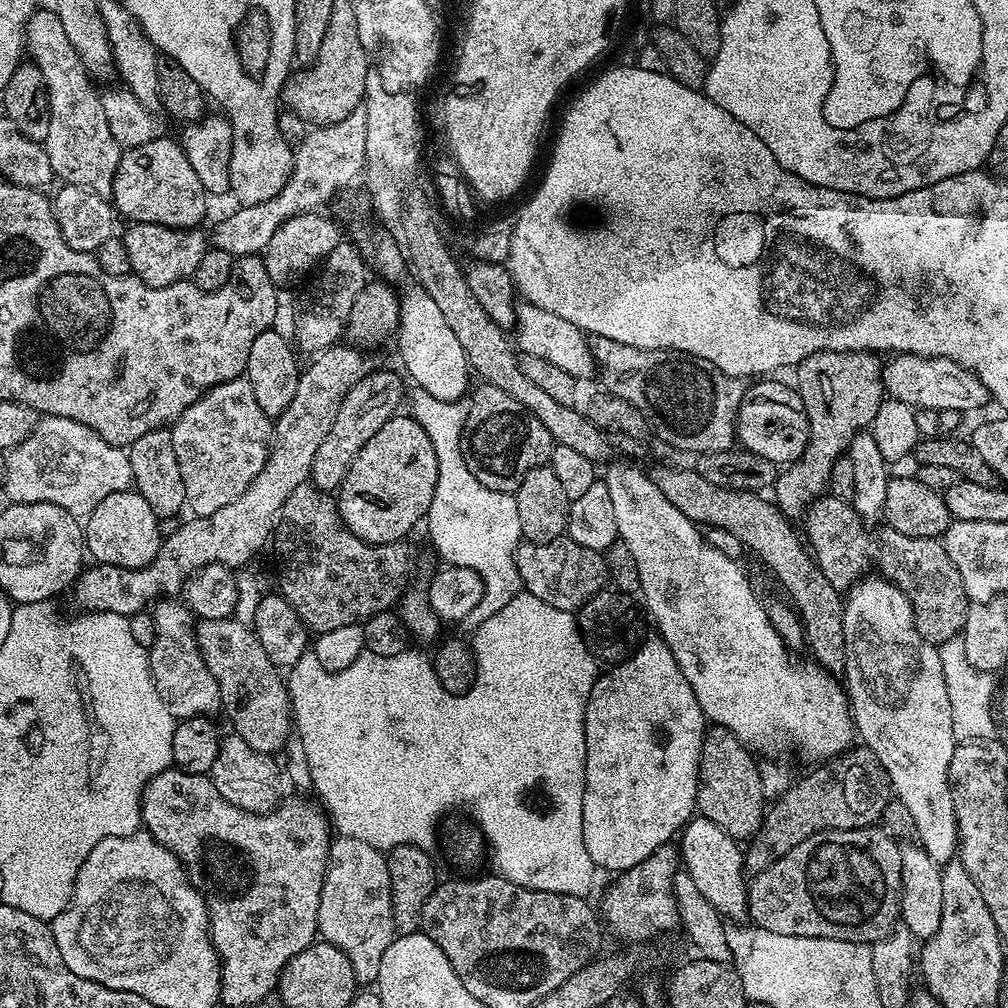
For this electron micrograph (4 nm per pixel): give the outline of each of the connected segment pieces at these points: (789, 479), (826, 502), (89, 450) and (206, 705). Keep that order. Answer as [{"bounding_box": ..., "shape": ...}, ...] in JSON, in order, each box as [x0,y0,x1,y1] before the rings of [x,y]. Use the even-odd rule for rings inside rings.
[{"bounding_box":[774,352,886,518],"shape":[[[816,352],[813,356],[807,356],[795,369],[794,388],[804,404],[804,413],[808,415],[809,438],[803,456],[795,464],[785,467],[779,473],[774,485],[775,503],[785,516],[789,518],[796,518],[798,514],[800,516],[805,511],[806,505],[815,501],[825,491],[827,482],[832,476],[832,467],[847,453],[852,437],[871,429],[880,404],[886,400],[880,360],[879,355],[870,352]]]},{"bounding_box":[804,496,970,646],"shape":[[[833,496],[819,497],[805,513],[806,532],[804,531],[811,555],[822,574],[831,585],[841,589],[849,589],[857,583],[866,570],[872,566],[883,579],[891,581],[896,588],[902,590],[904,596],[912,604],[912,615],[919,636],[928,644],[939,646],[955,639],[964,629],[965,618],[968,616],[970,601],[962,586],[961,575],[949,560],[941,541],[930,539],[914,539],[909,535],[900,534],[889,528],[882,529],[880,535],[870,534],[865,527],[863,517],[860,517],[851,503]]]},{"bounding_box":[4,415,133,517],"shape":[[[41,415],[31,434],[7,450],[4,460],[4,492],[14,504],[57,504],[70,515],[87,517],[108,494],[117,494],[133,487],[132,467],[127,451],[121,445],[106,442],[94,430],[61,416]]]},{"bounding_box":[150,636,222,718],"shape":[[[168,636],[165,640],[160,640],[156,644],[156,649],[151,649],[150,663],[152,665],[153,677],[168,705],[177,717],[187,718],[190,716],[208,716],[212,712],[220,712],[222,705],[220,702],[220,687],[218,682],[214,682],[214,674],[206,670],[206,662],[200,653],[200,647],[196,645],[195,639],[180,636],[175,640]]]}]

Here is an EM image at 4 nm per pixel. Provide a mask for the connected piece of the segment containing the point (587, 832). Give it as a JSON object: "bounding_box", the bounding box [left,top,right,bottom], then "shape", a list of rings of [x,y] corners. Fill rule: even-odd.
{"bounding_box":[582,635,706,874],"shape":[[[659,635],[645,639],[627,658],[619,661],[608,673],[597,675],[596,685],[590,690],[590,698],[586,702],[584,715],[584,737],[586,738],[586,774],[584,775],[584,797],[582,798],[582,834],[586,842],[586,854],[590,854],[592,863],[597,869],[604,868],[611,874],[619,874],[633,868],[638,862],[652,856],[654,850],[665,847],[668,840],[677,835],[697,811],[696,791],[700,785],[700,751],[706,735],[704,712],[698,706],[698,698],[694,698],[694,690],[690,690],[690,682],[682,674],[674,654],[668,649],[668,643]]]}

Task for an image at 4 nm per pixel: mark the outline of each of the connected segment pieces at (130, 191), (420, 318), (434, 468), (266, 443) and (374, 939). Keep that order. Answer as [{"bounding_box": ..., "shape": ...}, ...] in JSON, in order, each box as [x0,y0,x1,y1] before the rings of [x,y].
[{"bounding_box":[111,135,210,230],"shape":[[[157,135],[156,139],[127,149],[121,155],[114,174],[111,203],[128,222],[161,224],[177,230],[203,225],[210,197],[202,182],[198,182],[198,174],[186,158],[183,143],[164,135]]]},{"bounding_box":[394,282,470,401],"shape":[[[417,282],[411,284],[404,293],[399,293],[398,296],[400,323],[394,333],[394,341],[396,340],[397,346],[400,347],[400,360],[404,363],[405,370],[412,375],[412,380],[416,383],[415,387],[417,389],[439,400],[459,401],[461,399],[460,395],[464,391],[466,391],[465,393],[469,391],[468,374],[470,375],[470,367],[468,359],[462,346],[458,344],[458,339],[455,338],[453,331],[446,323],[444,315],[438,310],[437,303],[430,298],[421,284]]]},{"bounding_box":[349,414,438,544],"shape":[[[397,414],[366,442],[358,450],[358,454],[352,463],[354,470],[349,470],[350,482],[352,484],[362,484],[366,476],[370,478],[370,494],[376,492],[376,496],[388,500],[394,508],[396,514],[408,512],[404,520],[386,524],[386,526],[376,526],[386,532],[376,532],[376,544],[394,544],[398,542],[398,534],[403,534],[405,538],[411,537],[412,527],[416,523],[423,521],[427,517],[428,510],[432,506],[432,499],[436,493],[436,483],[438,482],[438,458],[434,458],[434,448],[430,446],[430,438],[426,438],[426,432],[418,422],[413,420],[411,415]]]},{"bounding_box":[170,378,274,516],"shape":[[[241,378],[205,392],[171,425],[170,431],[186,486],[187,507],[193,508],[196,516],[209,516],[214,510],[230,506],[258,478],[262,466],[266,466],[274,424],[258,406],[248,379]]]},{"bounding_box":[317,836,397,985],"shape":[[[340,836],[331,841],[328,850],[328,873],[324,876],[324,885],[322,886],[320,905],[318,906],[317,926],[319,928],[319,935],[323,937],[327,943],[338,946],[338,950],[342,950],[342,954],[346,954],[346,958],[350,958],[350,966],[356,975],[357,985],[375,985],[376,979],[378,978],[378,970],[382,966],[382,954],[386,954],[386,950],[392,945],[393,939],[397,935],[396,927],[394,926],[394,910],[392,909],[392,887],[390,886],[388,858],[381,849],[370,846],[366,842],[362,842],[353,836]]]}]

